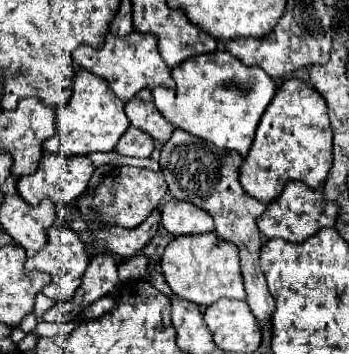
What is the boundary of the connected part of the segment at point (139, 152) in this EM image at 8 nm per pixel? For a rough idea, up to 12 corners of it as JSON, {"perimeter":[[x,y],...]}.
{"perimeter":[[128,127],[116,153],[124,157],[150,157],[154,139]]}

